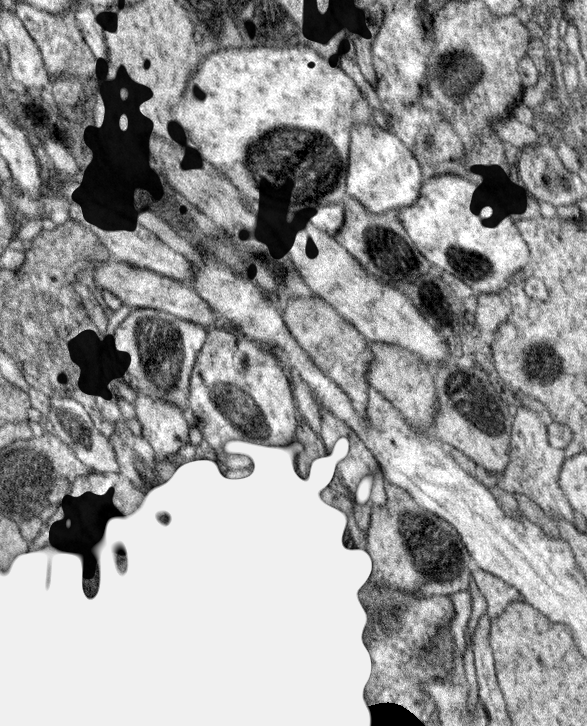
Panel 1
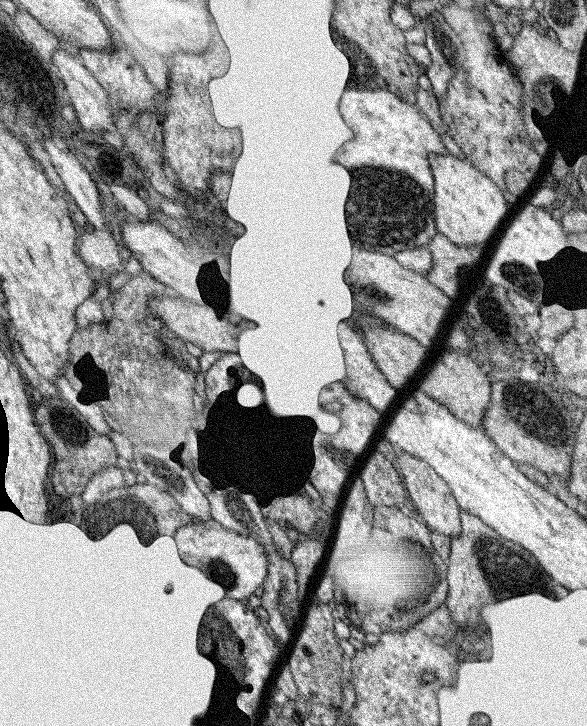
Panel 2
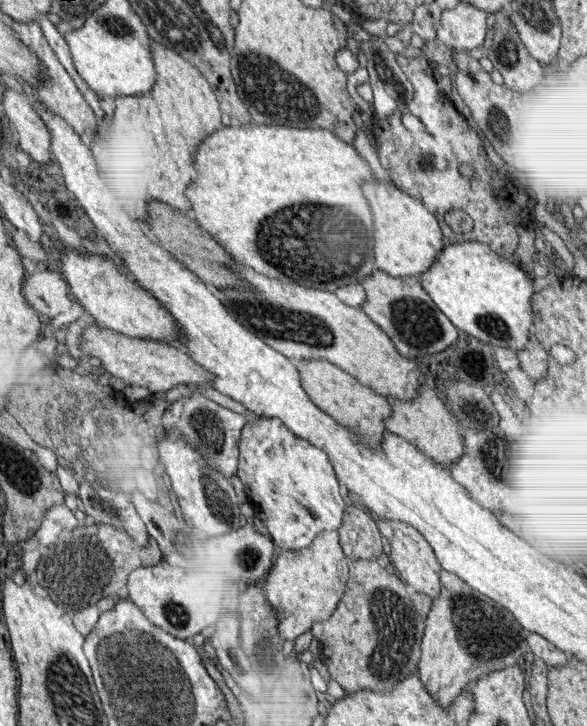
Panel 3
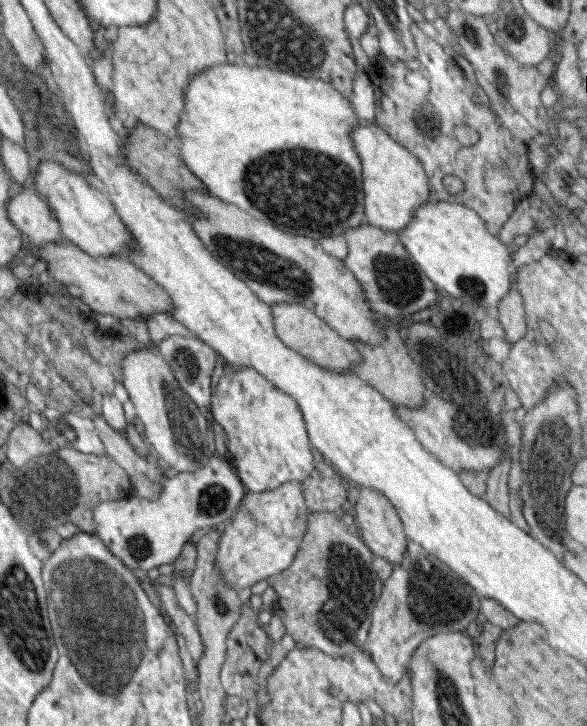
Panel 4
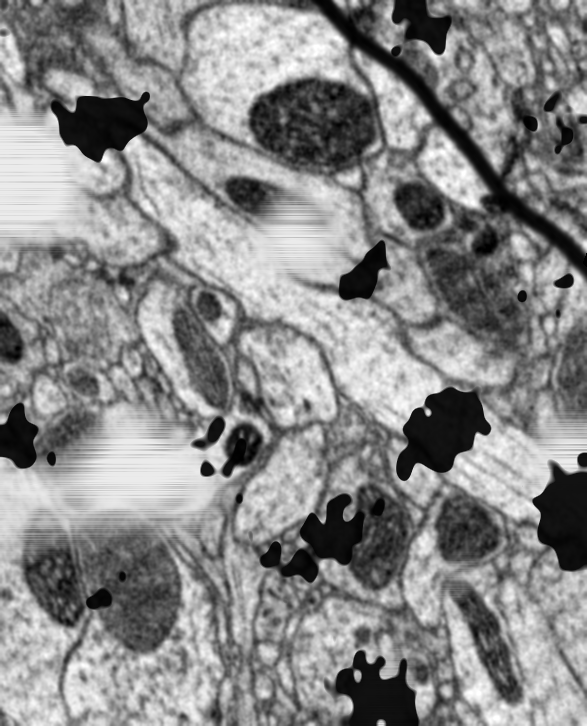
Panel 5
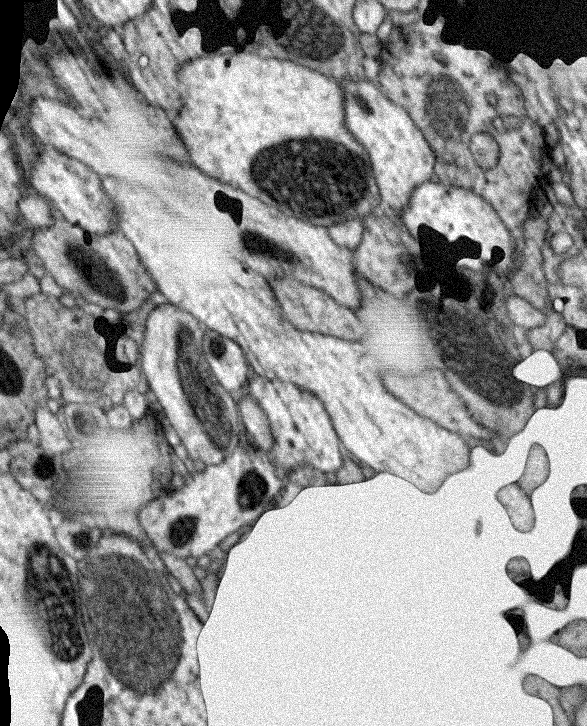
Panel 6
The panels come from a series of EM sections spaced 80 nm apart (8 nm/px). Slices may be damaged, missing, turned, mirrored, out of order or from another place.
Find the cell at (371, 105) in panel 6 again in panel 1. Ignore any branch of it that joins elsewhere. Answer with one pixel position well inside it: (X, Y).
(383, 174)

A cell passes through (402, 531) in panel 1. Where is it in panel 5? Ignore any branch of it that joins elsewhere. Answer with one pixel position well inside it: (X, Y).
(459, 533)

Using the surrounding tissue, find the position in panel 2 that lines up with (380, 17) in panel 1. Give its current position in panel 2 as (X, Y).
(453, 52)

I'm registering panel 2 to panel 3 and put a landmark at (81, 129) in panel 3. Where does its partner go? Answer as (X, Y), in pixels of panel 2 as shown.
(131, 85)

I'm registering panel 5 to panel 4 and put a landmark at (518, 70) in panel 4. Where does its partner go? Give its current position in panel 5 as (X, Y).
(506, 16)

